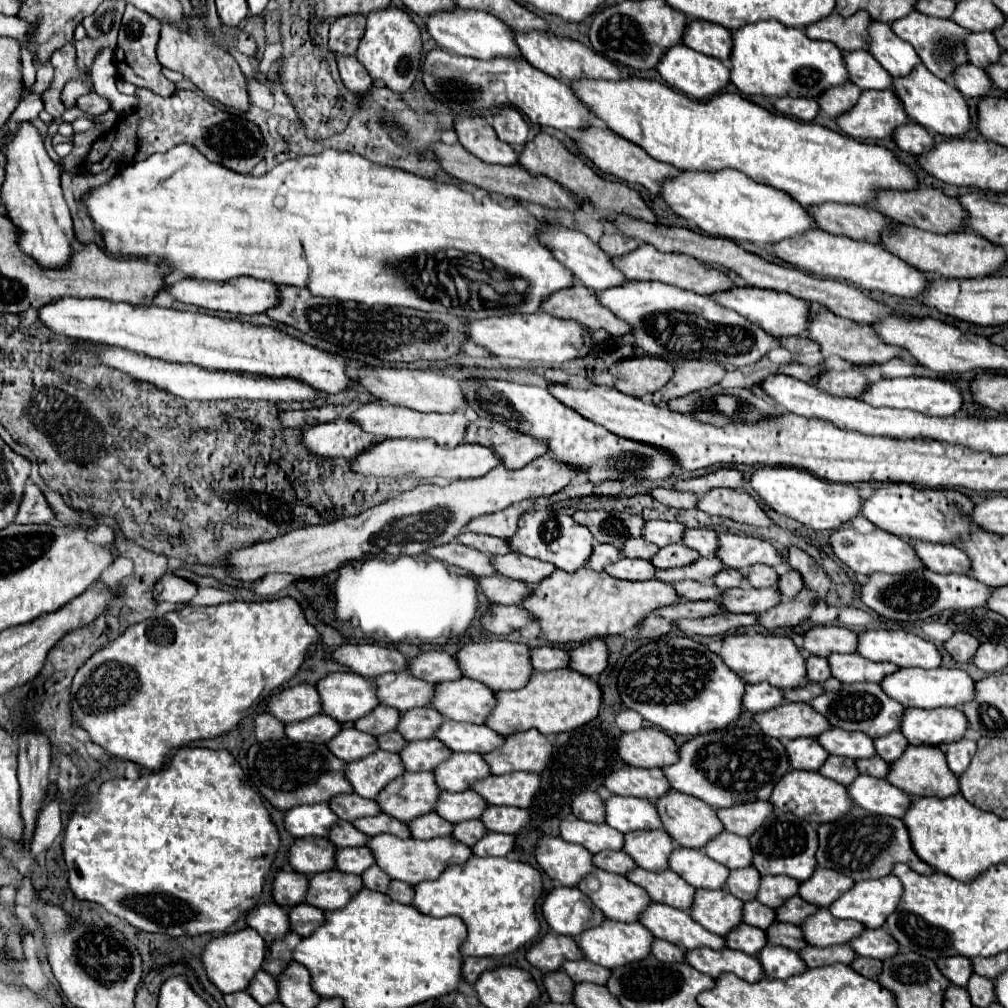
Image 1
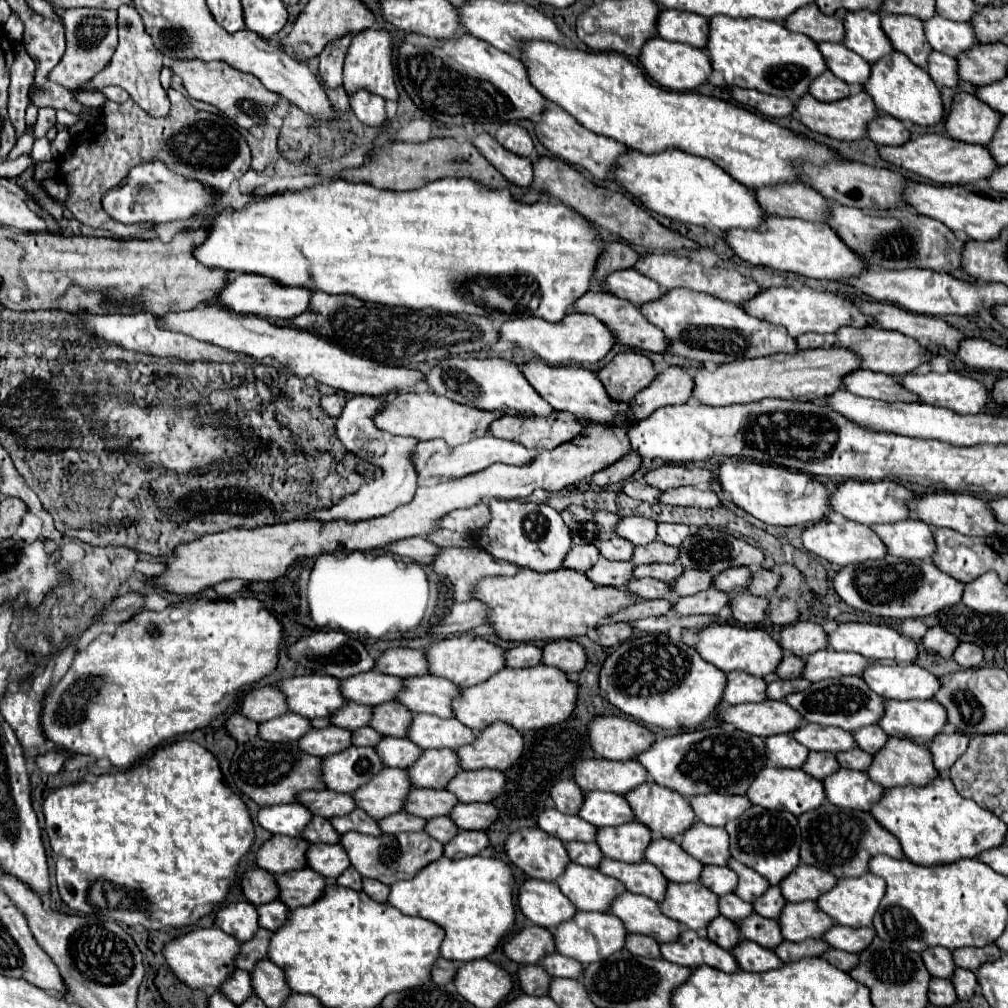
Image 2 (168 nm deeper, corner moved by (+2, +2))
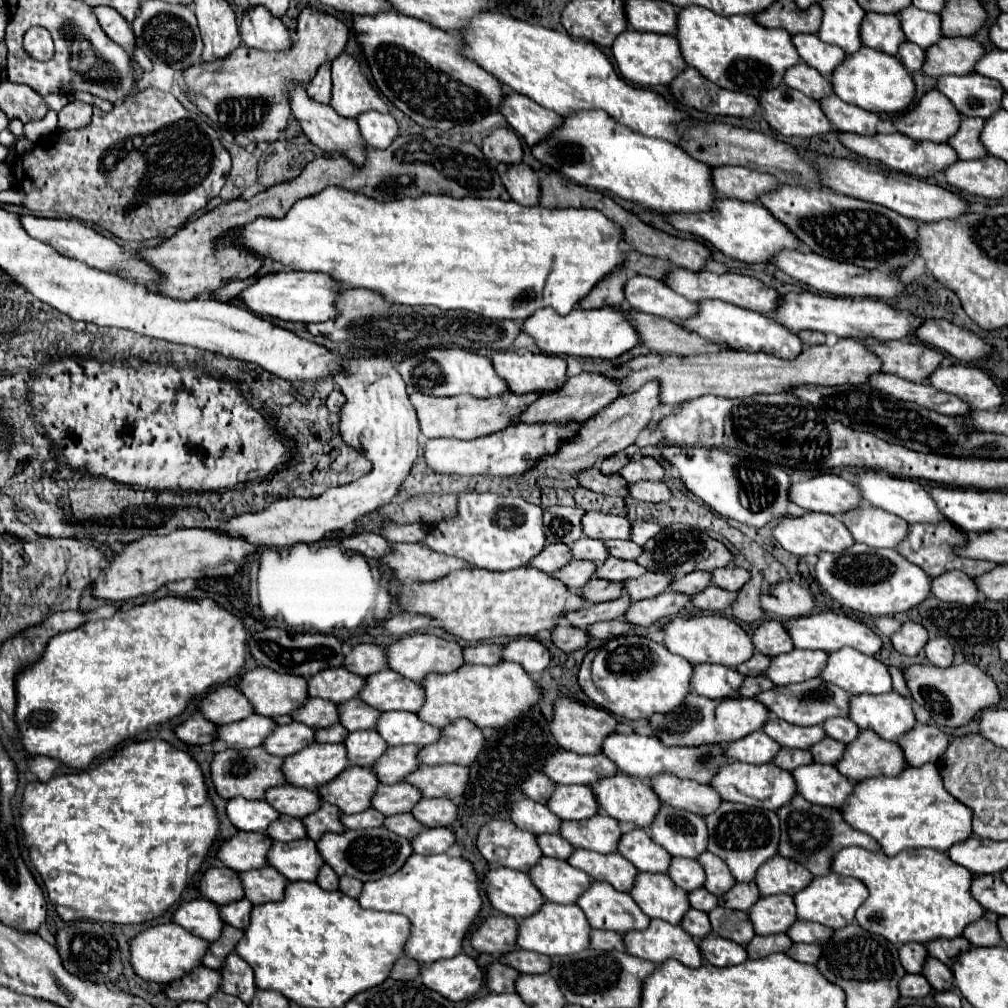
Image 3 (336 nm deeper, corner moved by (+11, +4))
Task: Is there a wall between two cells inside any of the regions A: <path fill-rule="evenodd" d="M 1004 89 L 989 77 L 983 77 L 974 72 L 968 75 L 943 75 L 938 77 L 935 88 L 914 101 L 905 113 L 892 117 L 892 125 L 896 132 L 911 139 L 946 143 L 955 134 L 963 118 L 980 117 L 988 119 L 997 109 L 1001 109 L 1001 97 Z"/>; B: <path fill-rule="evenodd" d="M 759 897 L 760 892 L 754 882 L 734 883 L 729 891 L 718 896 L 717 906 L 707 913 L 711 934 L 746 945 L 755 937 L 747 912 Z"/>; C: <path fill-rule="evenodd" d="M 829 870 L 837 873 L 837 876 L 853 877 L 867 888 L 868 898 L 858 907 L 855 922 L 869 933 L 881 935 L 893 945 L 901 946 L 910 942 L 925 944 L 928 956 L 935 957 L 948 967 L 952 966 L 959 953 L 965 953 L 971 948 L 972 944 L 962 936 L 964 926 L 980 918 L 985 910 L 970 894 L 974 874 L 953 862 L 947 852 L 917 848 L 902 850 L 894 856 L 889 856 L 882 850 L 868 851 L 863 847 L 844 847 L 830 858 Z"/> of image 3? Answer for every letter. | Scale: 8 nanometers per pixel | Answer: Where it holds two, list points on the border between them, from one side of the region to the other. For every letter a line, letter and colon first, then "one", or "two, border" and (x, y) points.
A: two, border (935, 87), (945, 96), (962, 118)
B: two, border (717, 906), (744, 910), (746, 912)
C: two, border (961, 936), (933, 938), (925, 944)

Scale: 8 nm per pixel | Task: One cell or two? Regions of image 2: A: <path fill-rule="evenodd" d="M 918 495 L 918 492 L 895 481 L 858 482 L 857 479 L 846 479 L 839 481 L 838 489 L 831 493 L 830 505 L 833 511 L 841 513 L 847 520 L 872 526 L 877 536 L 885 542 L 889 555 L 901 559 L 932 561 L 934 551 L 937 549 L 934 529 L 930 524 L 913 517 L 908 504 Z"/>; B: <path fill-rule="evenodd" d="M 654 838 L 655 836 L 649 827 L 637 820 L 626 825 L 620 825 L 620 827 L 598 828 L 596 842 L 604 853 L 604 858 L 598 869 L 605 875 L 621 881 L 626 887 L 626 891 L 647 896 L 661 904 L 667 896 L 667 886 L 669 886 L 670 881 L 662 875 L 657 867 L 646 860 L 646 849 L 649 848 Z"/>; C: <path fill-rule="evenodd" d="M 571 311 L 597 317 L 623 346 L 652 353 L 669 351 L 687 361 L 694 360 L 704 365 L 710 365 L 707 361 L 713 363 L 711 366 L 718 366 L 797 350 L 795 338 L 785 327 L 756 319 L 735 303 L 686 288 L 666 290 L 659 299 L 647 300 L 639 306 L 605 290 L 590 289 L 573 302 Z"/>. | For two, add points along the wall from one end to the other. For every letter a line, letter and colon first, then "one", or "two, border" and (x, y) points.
A: two, border (912, 517), (894, 523), (879, 523), (872, 526)
B: two, border (604, 857), (607, 856), (624, 862), (646, 860)
C: two, border (638, 306), (640, 312), (662, 332), (668, 341), (668, 350)

